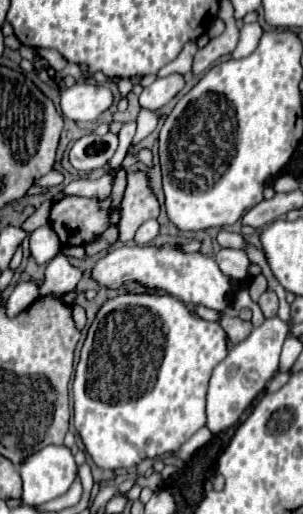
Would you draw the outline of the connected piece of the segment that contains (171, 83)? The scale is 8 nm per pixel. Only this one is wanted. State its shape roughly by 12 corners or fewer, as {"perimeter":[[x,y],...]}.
{"perimeter":[[181,74],[157,78],[141,92],[147,110],[167,106],[185,86]]}

